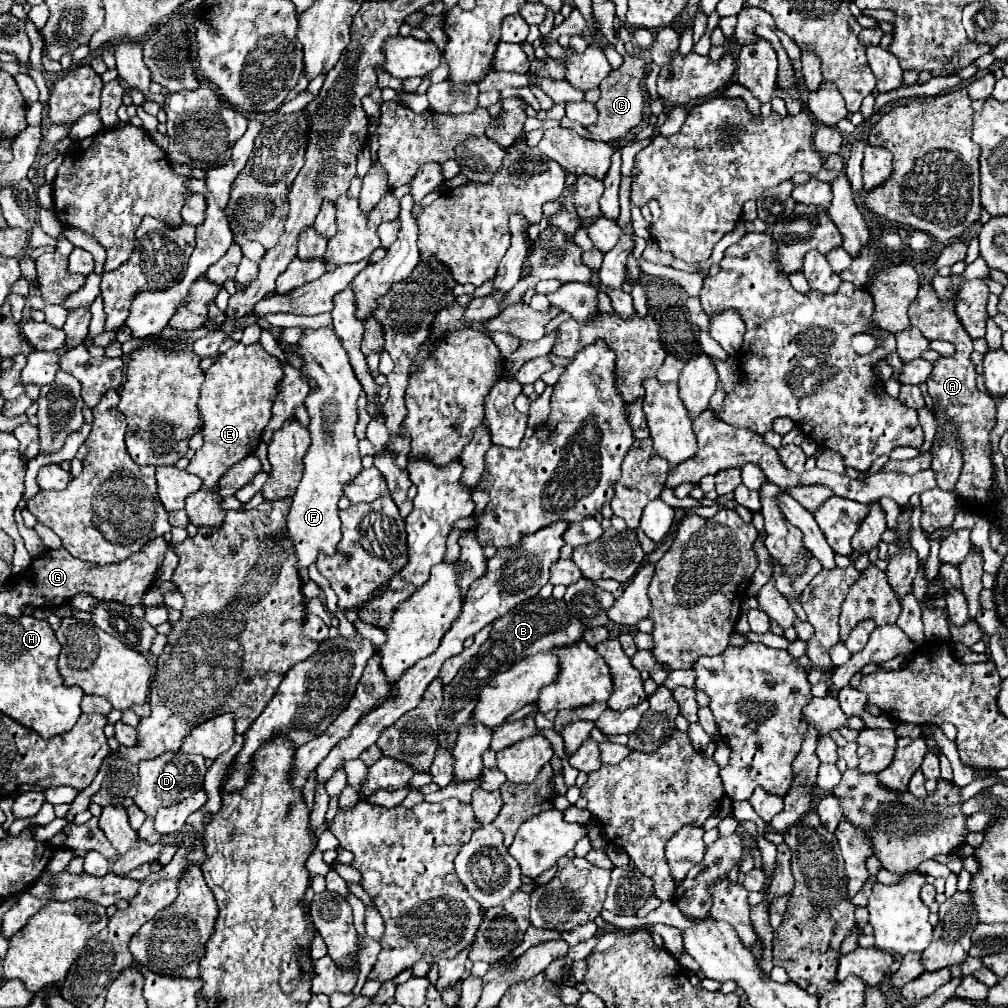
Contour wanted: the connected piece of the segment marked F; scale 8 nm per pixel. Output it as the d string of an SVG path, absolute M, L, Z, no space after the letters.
M304 329L304 337L298 341L298 355L304 359L302 377L312 383L312 393L306 397L306 409L310 415L310 437L312 445L304 455L304 475L292 497L292 507L288 513L288 535L294 543L296 553L296 569L308 569L316 563L318 555L336 553L336 545L340 543L340 517L338 517L338 501L344 495L344 487L356 479L362 469L358 439L354 435L354 425L358 421L356 401L362 393L360 381L352 373L348 355L340 345L334 329Z

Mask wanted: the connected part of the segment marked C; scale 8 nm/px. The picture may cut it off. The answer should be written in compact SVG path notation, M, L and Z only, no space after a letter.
M626 55L622 67L616 71L610 71L610 75L600 83L600 99L596 101L598 109L598 121L588 127L592 137L596 141L616 141L624 137L632 127L636 127L642 121L642 109L646 105L646 89L644 89L644 79L646 79L646 61L640 57Z

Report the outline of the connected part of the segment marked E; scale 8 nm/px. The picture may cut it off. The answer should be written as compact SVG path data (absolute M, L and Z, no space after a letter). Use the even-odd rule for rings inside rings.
M236 343L226 353L218 355L214 365L206 371L198 399L198 411L204 423L204 445L194 453L186 467L188 473L202 479L202 487L188 495L186 501L186 513L192 525L218 529L224 523L226 509L222 509L224 499L218 493L218 481L234 463L254 453L254 449L260 445L262 431L272 415L272 401L276 399L278 383L284 377L282 367L284 365L274 355L264 351L260 343Z

